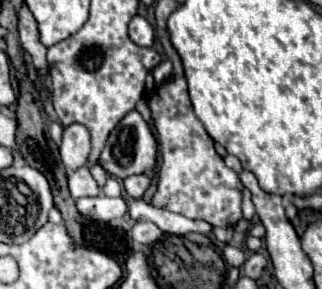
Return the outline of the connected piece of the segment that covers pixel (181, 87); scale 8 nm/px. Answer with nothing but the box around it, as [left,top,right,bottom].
[149,77,241,227]

